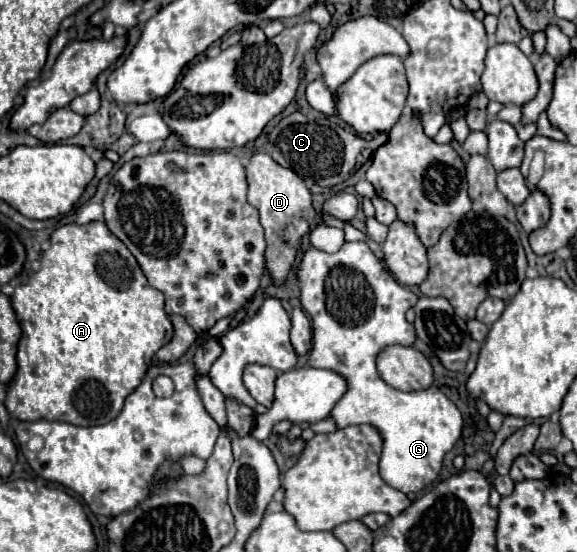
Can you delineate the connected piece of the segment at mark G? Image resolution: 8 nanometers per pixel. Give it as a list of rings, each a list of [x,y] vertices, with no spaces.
[[[345,242],[341,250],[333,254],[309,246],[309,250],[303,254],[301,260],[299,284],[301,284],[301,306],[311,316],[313,322],[313,348],[309,352],[309,364],[313,368],[329,368],[333,372],[339,372],[341,376],[345,376],[349,384],[347,394],[337,402],[337,406],[331,412],[333,420],[337,422],[337,428],[345,428],[353,424],[369,424],[377,428],[377,432],[383,438],[379,474],[395,490],[409,494],[409,492],[421,492],[423,488],[431,486],[441,472],[445,454],[455,446],[461,436],[461,428],[463,428],[461,412],[439,388],[427,388],[421,392],[401,392],[385,384],[377,372],[377,356],[387,346],[393,344],[413,346],[415,328],[405,320],[405,312],[415,306],[417,296],[411,290],[403,288],[379,264],[379,260],[375,258],[375,254],[365,242]]]

